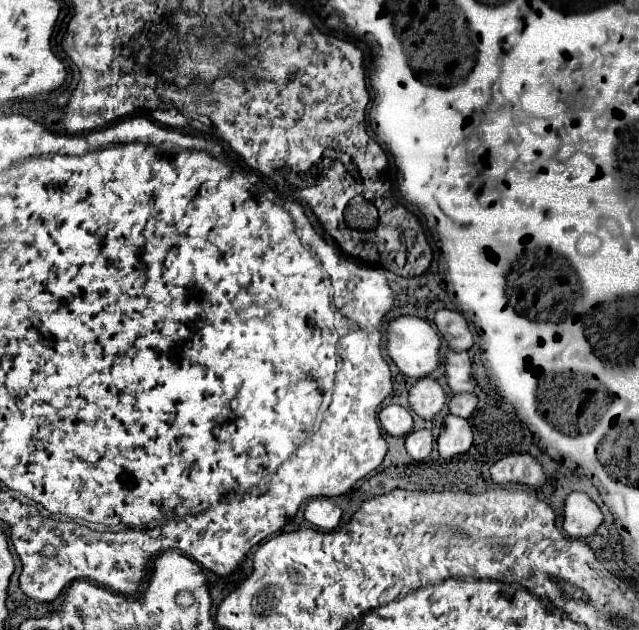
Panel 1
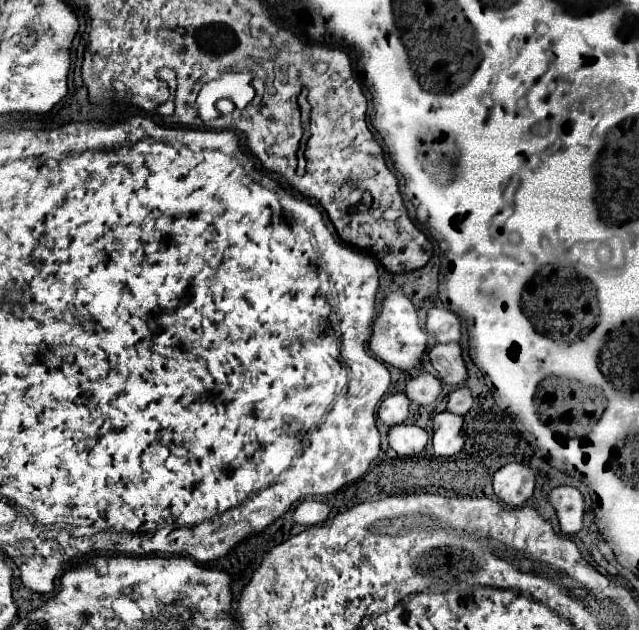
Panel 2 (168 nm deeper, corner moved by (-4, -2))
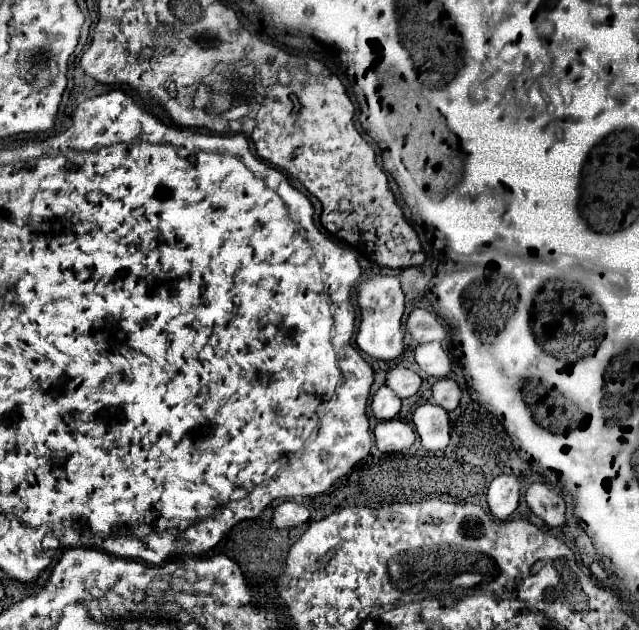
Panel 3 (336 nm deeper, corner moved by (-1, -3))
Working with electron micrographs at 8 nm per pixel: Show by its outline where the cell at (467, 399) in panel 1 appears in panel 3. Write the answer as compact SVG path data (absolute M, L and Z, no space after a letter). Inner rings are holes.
M442 378L436 380L436 384L432 386L432 398L436 404L440 404L444 410L452 412L458 408L460 404L460 386L450 380L450 378Z

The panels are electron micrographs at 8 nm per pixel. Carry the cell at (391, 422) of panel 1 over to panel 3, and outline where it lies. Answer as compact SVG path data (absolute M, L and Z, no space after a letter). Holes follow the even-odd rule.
M382 386L372 398L372 414L378 420L392 420L402 408L402 400L386 386Z

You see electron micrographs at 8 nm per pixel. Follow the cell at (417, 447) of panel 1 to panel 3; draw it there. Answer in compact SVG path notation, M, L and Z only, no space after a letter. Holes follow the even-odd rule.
M402 420L380 422L374 428L374 436L376 436L376 446L382 452L402 452L410 448L418 438L416 430L408 422L402 422Z

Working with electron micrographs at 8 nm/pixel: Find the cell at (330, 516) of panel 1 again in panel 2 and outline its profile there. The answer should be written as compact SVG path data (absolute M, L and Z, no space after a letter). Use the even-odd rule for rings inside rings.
M305 499L301 501L295 511L293 511L293 519L295 523L301 523L301 525L317 525L317 523L323 523L329 515L329 507L325 503L319 503L319 501L313 501L313 499Z

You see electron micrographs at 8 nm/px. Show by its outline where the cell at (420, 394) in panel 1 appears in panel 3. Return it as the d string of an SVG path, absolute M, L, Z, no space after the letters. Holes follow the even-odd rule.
M396 366L386 374L386 384L404 400L404 398L412 398L420 390L422 378L408 368Z

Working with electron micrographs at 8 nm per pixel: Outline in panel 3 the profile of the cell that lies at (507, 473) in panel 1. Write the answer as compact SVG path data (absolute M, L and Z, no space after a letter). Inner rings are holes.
M500 474L488 486L488 504L498 520L506 520L520 500L520 482L514 474Z

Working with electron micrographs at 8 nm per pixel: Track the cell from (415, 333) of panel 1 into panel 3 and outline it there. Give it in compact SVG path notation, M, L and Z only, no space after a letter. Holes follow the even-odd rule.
M374 276L358 284L358 304L362 322L358 328L356 344L362 352L376 360L398 360L404 352L404 292L396 276Z

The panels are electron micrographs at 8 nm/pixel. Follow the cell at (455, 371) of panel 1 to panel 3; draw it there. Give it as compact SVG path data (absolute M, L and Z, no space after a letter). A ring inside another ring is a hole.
M428 342L420 344L416 350L416 362L418 366L432 378L446 378L452 370L452 358L450 354L442 348L440 342Z

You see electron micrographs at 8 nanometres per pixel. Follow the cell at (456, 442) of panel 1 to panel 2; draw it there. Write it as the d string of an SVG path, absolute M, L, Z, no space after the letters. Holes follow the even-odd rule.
M441 411L433 417L433 449L439 457L457 455L463 449L463 417Z

